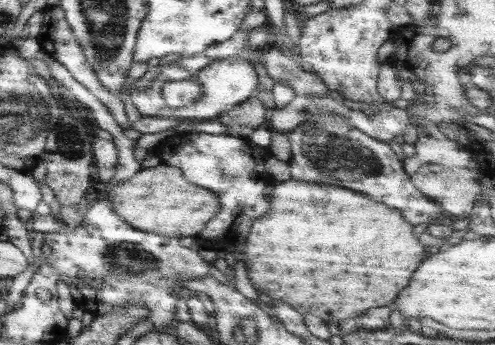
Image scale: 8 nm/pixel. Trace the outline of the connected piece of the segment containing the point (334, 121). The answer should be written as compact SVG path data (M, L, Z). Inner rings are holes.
M329 116L327 120L309 118L303 124L297 124L297 128L293 128L286 136L291 153L287 164L293 180L337 184L399 210L403 218L413 226L441 218L440 206L432 204L428 197L413 187L402 167L402 160L399 160L387 143L365 136L339 116Z

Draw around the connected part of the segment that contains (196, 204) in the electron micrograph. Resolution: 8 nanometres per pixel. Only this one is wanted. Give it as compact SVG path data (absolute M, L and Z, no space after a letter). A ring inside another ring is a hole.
M157 165L153 168L141 168L129 179L117 184L104 193L113 212L121 216L129 226L141 228L143 232L157 232L163 236L192 236L197 234L203 224L217 214L217 198L205 190L197 188L183 180L177 168Z

